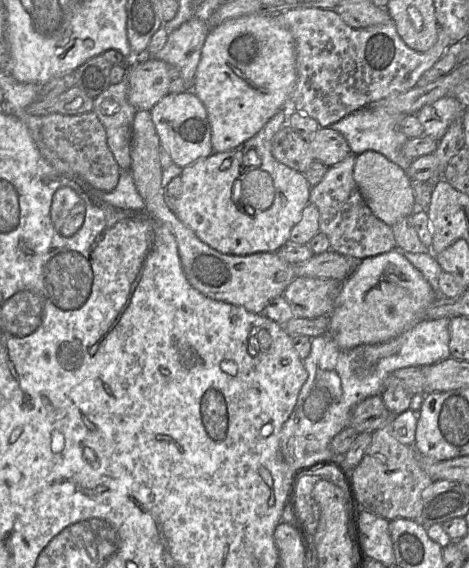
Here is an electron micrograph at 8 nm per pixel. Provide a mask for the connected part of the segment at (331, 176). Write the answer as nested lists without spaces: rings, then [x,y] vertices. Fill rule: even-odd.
[[[350,153],[338,164],[328,167],[323,179],[317,185],[311,187],[310,202],[313,203],[319,211],[319,230],[328,237],[330,249],[355,260],[364,260],[368,257],[374,257],[395,249],[396,241],[392,228],[373,215],[361,196],[353,178],[355,160],[356,155]]]

